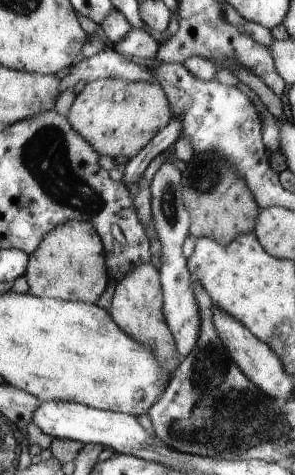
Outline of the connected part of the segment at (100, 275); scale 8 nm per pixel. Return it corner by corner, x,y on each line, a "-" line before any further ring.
65,221
46,234
37,250
29,254
29,265
26,268
25,276
30,286
30,293
35,296
94,304
110,284
110,271
101,236
89,221

